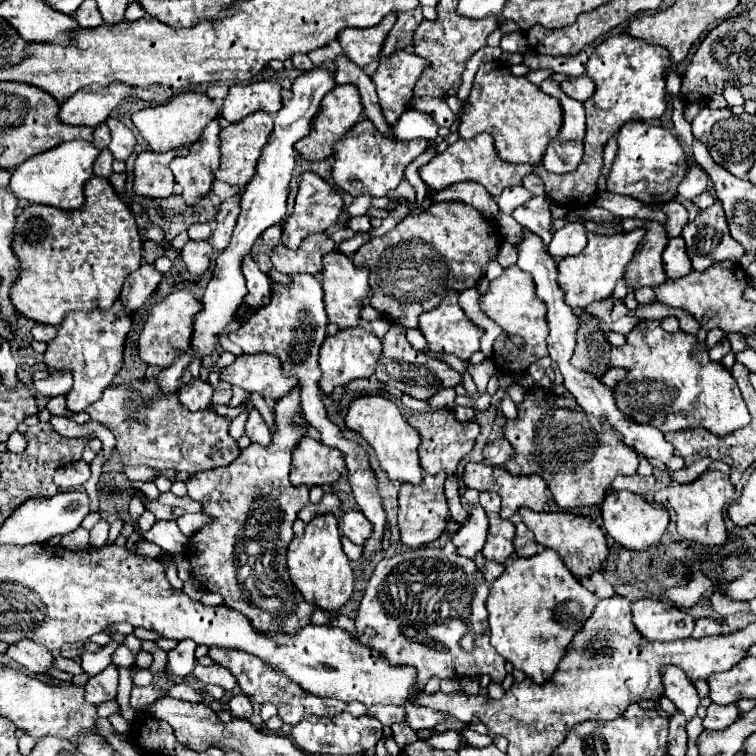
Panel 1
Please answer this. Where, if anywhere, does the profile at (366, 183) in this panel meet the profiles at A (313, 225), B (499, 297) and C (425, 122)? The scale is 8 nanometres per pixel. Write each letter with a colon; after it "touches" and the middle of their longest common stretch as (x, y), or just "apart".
A: touches (335, 185)
B: apart
C: touches (410, 140)

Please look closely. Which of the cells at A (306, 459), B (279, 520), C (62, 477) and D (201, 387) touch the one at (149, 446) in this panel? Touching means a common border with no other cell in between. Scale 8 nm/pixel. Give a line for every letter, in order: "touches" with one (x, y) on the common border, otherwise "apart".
A: apart
B: touches (220, 466)
C: apart
D: touches (187, 408)

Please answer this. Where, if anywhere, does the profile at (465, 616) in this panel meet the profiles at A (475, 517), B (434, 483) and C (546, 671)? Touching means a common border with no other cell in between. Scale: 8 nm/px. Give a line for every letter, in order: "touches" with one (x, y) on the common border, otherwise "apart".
A: touches (464, 556)
B: touches (414, 547)
C: touches (488, 628)

